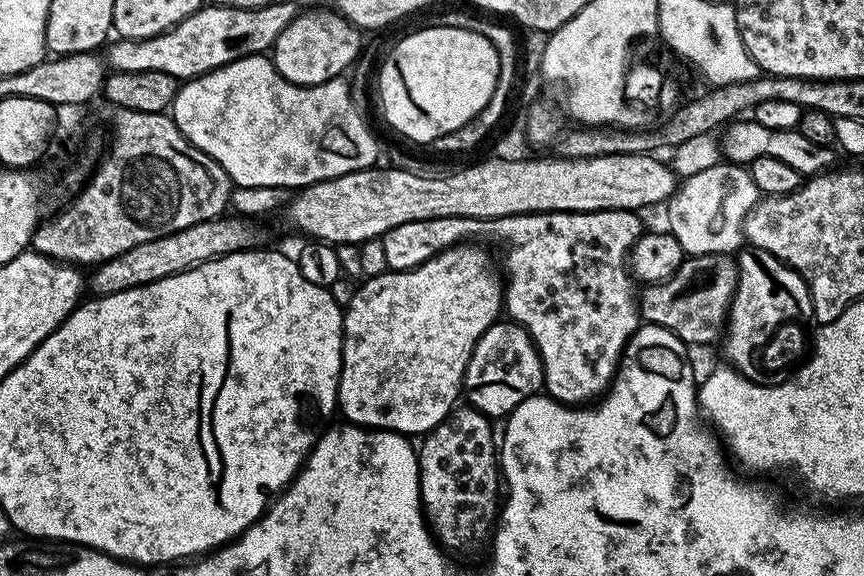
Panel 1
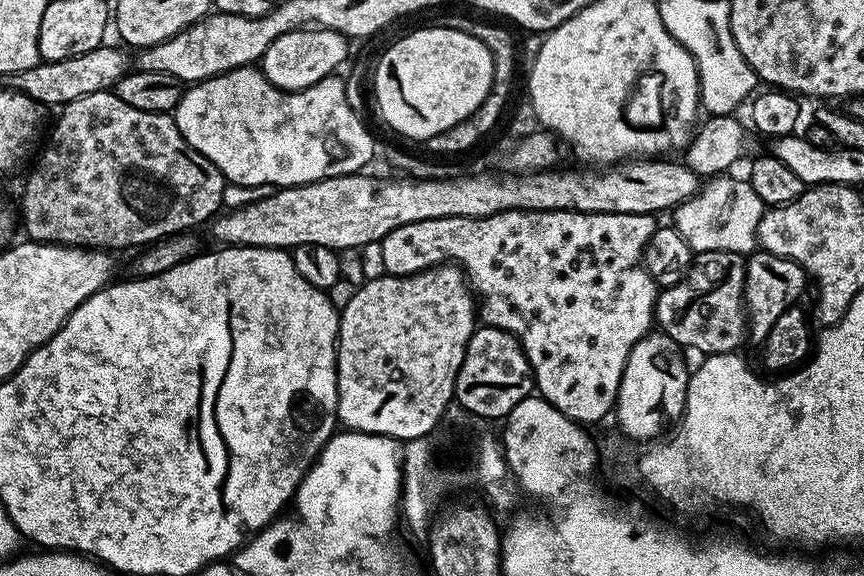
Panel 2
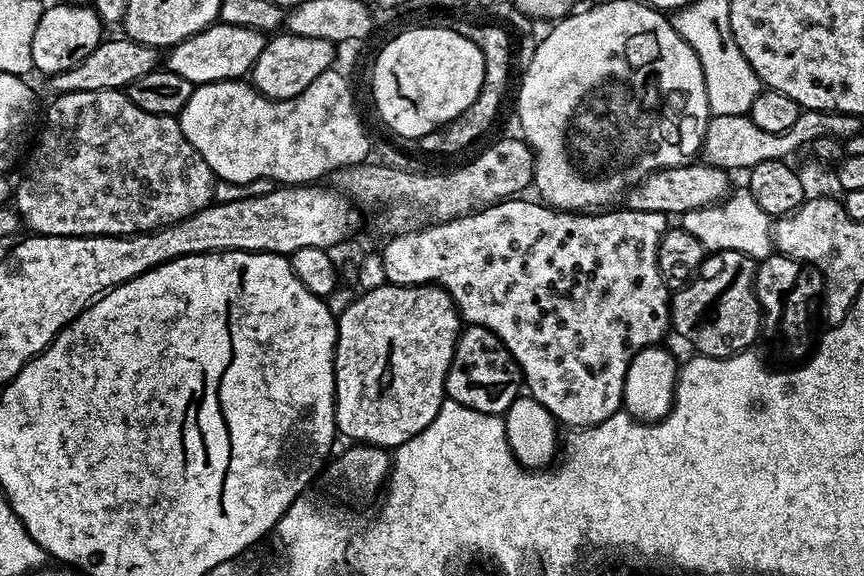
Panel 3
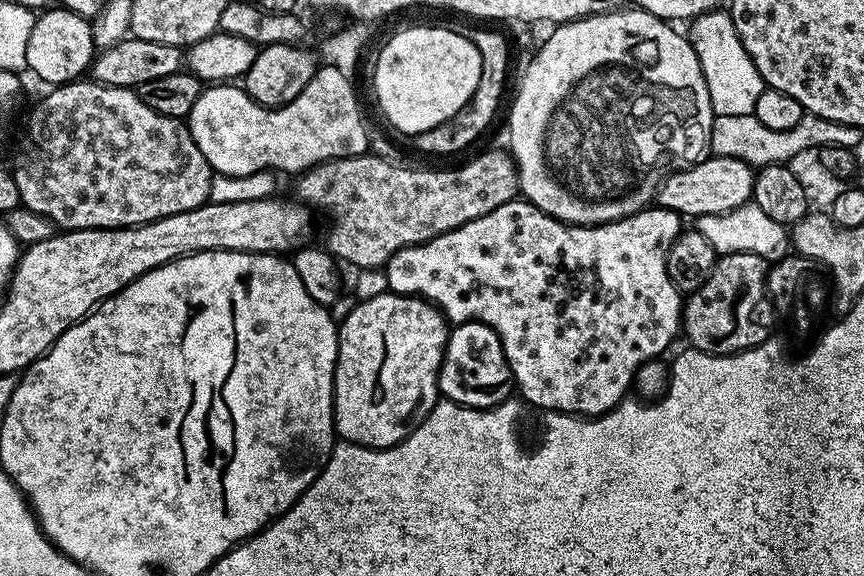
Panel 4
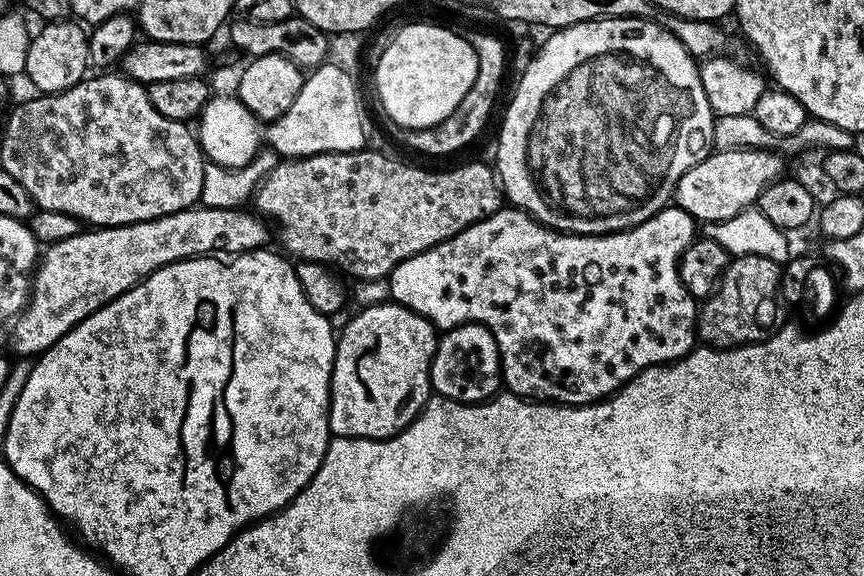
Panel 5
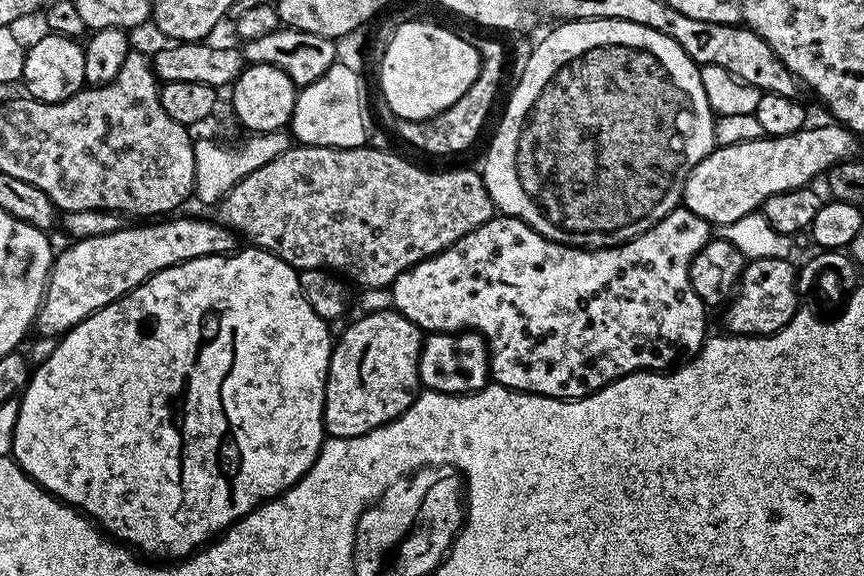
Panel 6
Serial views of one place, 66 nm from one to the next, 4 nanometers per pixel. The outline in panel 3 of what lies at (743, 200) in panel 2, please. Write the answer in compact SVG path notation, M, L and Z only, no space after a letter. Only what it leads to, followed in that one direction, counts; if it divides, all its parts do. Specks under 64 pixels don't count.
M744 186L731 191L723 202L683 213L680 218L680 226L698 238L705 251L738 250L754 257L758 262L773 253L771 225L771 217L754 202L754 196Z

